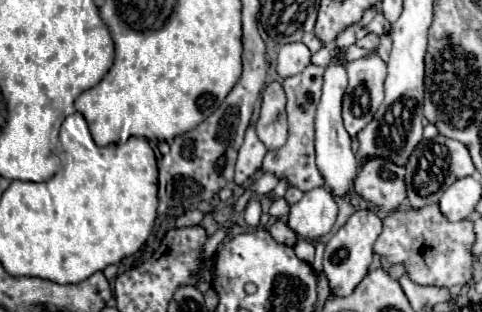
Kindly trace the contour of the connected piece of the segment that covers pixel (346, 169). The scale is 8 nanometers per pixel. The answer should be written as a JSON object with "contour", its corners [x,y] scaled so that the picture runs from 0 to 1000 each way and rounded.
{"contour":[[[685,196],[672,234],[672,285],[668,317],[656,362],[656,529],[672,574],[672,593],[685,606],[693,631],[714,631],[730,612],[734,561],[743,548],[743,516],[730,484],[730,439],[714,413],[710,394],[710,311],[718,285],[718,221],[697,196]]]}

